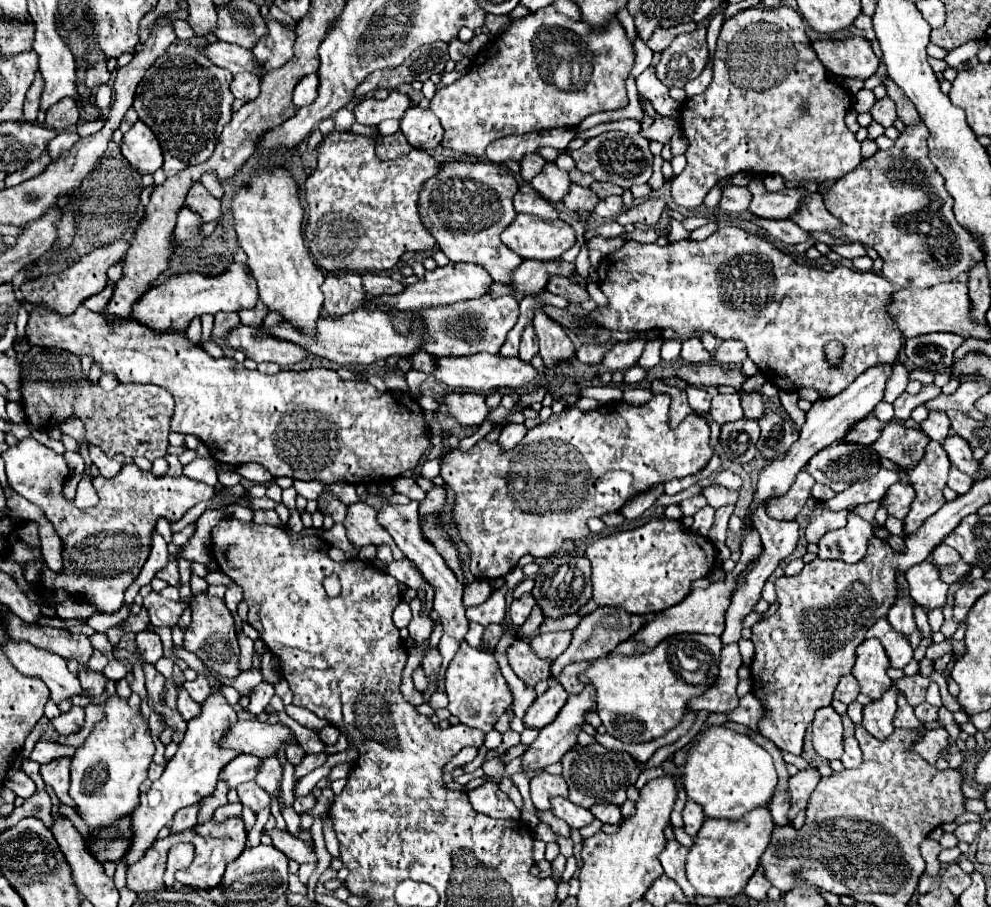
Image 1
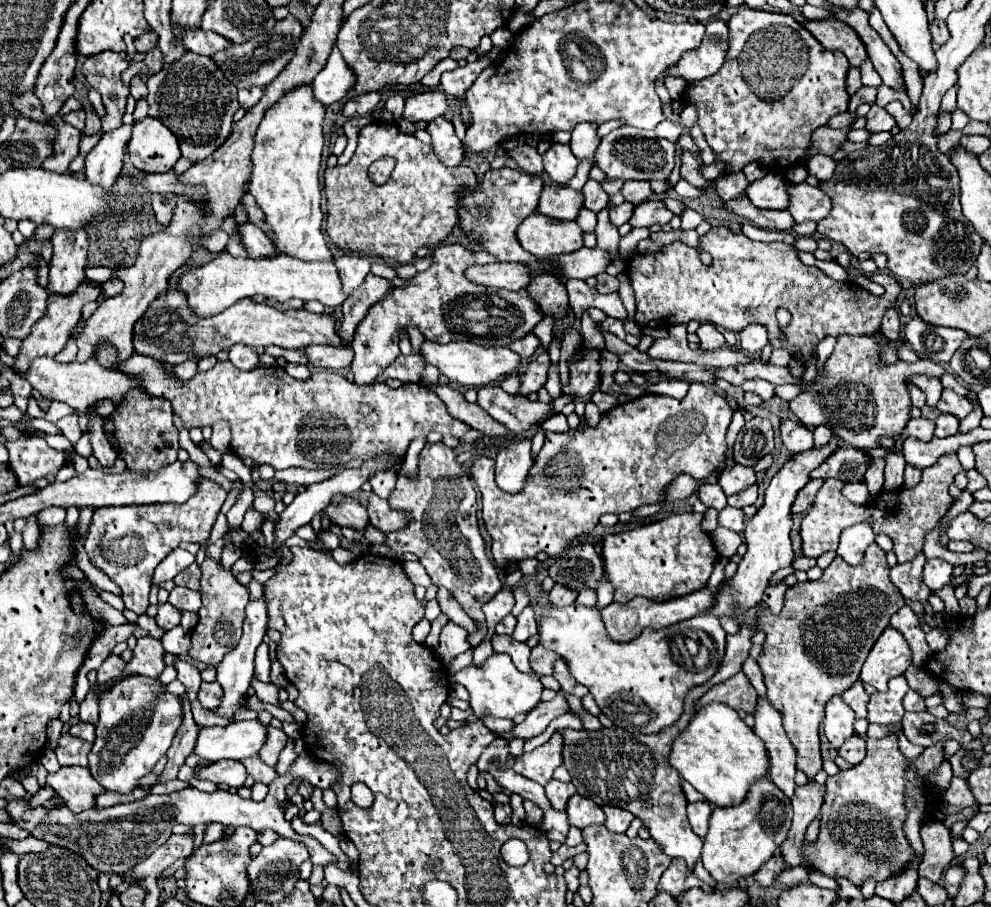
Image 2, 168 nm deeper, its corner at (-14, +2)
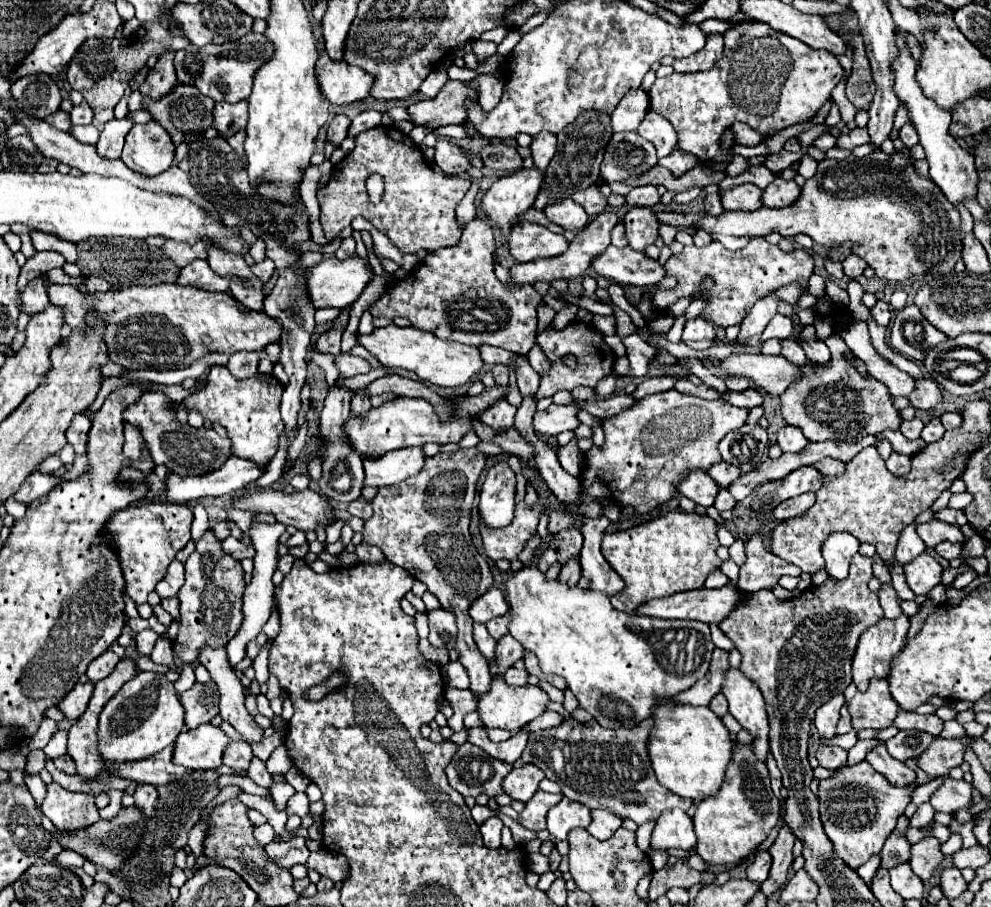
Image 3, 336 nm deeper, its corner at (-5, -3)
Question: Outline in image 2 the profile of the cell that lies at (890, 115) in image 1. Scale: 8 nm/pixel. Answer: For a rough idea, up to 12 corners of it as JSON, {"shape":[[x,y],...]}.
{"shape":[[879,105],[867,113],[867,129],[891,131],[895,117]]}

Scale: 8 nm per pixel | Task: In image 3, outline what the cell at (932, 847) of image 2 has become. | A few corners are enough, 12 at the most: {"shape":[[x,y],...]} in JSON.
{"shape":[[922,838],[910,848],[910,866],[928,880],[944,860],[940,842]]}

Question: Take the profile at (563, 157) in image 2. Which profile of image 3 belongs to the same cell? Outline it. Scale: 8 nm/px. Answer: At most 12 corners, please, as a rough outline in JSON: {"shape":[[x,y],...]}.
{"shape":[[540,132],[532,138],[534,164],[544,170],[556,152],[556,136]]}

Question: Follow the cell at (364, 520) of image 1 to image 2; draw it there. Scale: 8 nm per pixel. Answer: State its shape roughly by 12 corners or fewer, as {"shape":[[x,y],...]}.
{"shape":[[353,497],[325,507],[331,523],[361,533],[369,525],[367,507]]}

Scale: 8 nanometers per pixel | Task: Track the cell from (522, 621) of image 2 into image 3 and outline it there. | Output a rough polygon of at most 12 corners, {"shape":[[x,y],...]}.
{"shape":[[506,634],[496,644],[490,676],[502,676],[524,648]]}

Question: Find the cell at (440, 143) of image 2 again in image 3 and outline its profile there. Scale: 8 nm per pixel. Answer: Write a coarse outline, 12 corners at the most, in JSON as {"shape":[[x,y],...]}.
{"shape":[[438,138],[436,164],[444,174],[466,174],[472,168],[464,150]]}

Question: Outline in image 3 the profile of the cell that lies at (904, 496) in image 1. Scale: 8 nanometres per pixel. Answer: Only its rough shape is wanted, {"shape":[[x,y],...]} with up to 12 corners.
{"shape":[[892,452],[886,468],[896,476],[910,472],[910,456]]}

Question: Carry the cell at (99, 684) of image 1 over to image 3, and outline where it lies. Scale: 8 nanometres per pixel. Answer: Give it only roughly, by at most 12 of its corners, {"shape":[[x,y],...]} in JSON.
{"shape":[[106,650],[90,662],[86,676],[92,682],[106,678],[118,664],[118,656]]}

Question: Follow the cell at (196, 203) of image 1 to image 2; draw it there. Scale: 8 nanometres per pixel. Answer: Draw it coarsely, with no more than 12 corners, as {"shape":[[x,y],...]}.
{"shape":[[251,221],[237,223],[249,257],[273,257],[271,241]]}

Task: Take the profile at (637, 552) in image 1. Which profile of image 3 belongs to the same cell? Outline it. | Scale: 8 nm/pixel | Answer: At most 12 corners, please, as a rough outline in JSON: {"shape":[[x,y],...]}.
{"shape":[[674,510],[604,534],[632,614],[722,566],[710,516]]}

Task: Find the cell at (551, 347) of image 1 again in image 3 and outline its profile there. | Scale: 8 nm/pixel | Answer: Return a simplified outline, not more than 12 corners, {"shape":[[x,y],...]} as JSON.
{"shape":[[542,170],[498,178],[482,208],[508,238],[538,196]]}

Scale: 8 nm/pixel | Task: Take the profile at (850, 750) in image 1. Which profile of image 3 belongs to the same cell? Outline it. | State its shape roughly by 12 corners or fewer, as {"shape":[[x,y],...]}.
{"shape":[[820,746],[816,758],[822,768],[838,770],[846,764],[846,750]]}

